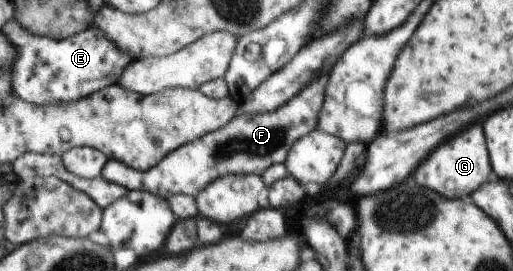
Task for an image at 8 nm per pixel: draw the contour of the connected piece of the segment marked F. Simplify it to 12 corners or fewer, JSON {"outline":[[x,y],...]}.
{"outline":[[330,70],[274,112],[228,124],[134,170],[130,192],[198,196],[228,174],[261,176],[317,128]]}

